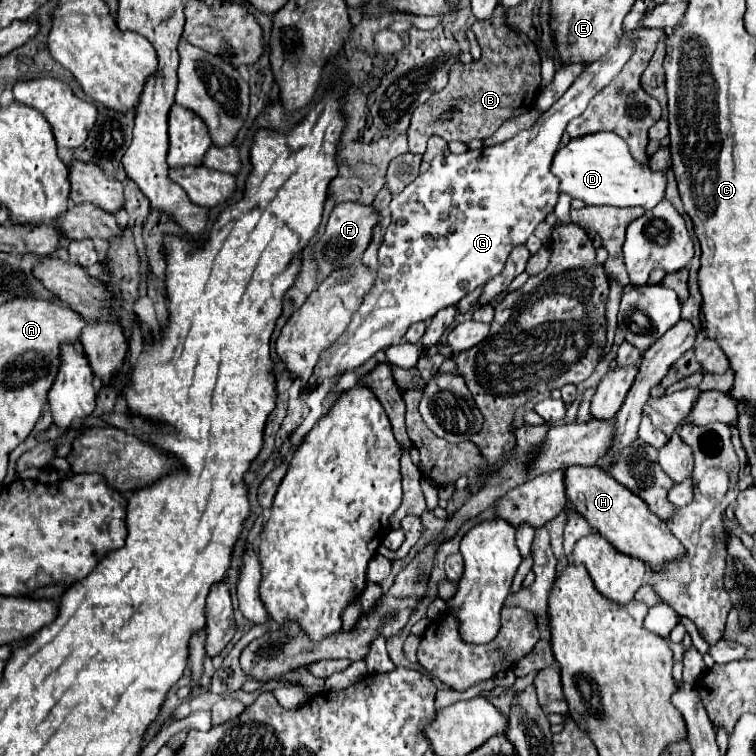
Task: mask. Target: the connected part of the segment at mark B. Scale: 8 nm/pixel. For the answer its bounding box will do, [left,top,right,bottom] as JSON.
[409,6,541,154]

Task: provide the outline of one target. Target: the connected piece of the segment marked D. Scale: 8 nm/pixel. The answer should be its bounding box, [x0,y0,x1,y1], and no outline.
[551,132,665,210]

